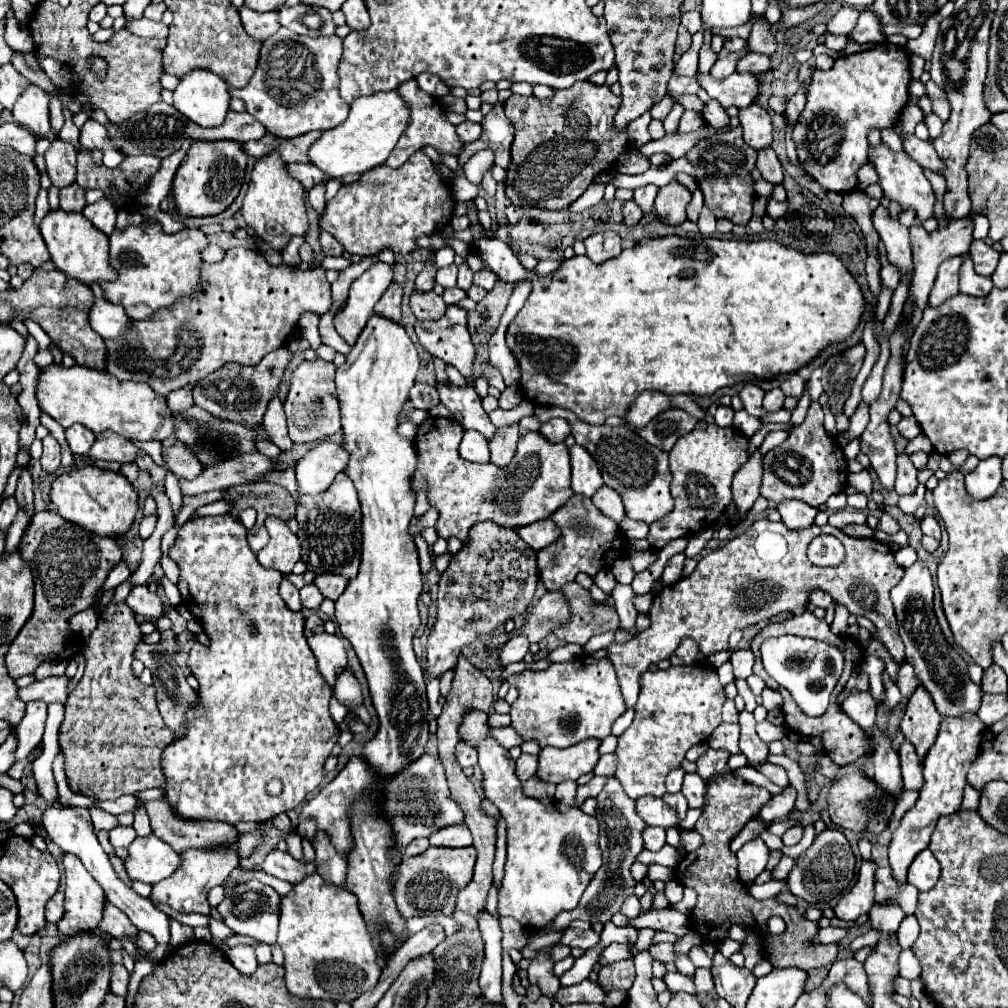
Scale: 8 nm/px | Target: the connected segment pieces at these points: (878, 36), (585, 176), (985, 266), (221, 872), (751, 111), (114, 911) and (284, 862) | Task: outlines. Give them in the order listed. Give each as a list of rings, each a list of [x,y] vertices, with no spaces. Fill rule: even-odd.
[[[870,11],[860,13],[856,27],[850,31],[848,39],[856,41],[856,43],[882,43],[886,37],[880,33],[880,21],[874,19],[874,15],[870,15]]]
[[[590,81],[574,83],[574,87],[566,91],[556,91],[556,95],[550,101],[540,101],[536,97],[522,97],[512,95],[504,103],[506,117],[516,127],[516,137],[512,143],[512,167],[508,169],[506,179],[506,193],[508,199],[522,207],[540,207],[540,209],[568,209],[570,203],[574,203],[592,183],[592,179],[612,167],[612,161],[616,163],[618,155],[628,145],[626,131],[616,131],[612,125],[612,119],[620,107],[620,97],[614,95],[606,85],[594,85]]]
[[[972,241],[968,253],[970,253],[970,259],[974,263],[974,271],[978,275],[990,277],[994,273],[998,259],[1000,259],[1000,253],[994,251],[986,241]]]
[[[210,847],[210,849],[186,849],[180,853],[180,867],[174,871],[174,875],[166,877],[162,883],[156,883],[152,889],[152,901],[154,903],[168,903],[174,909],[182,913],[202,913],[209,917],[209,929],[213,938],[225,939],[233,935],[233,932],[223,921],[210,916],[208,905],[208,891],[216,885],[224,885],[230,873],[238,867],[238,853],[236,847]]]
[[[752,103],[750,107],[746,109],[740,109],[740,125],[742,125],[742,137],[744,141],[760,151],[760,149],[766,149],[770,147],[772,143],[772,121],[770,121],[770,115],[764,107]]]
[[[106,901],[106,907],[104,907],[104,915],[102,915],[102,921],[98,925],[98,929],[102,933],[108,933],[110,937],[130,937],[134,941],[138,929],[130,923],[130,919],[126,919],[126,913],[120,911],[118,907],[114,907],[112,903]]]
[[[270,851],[264,859],[264,863],[256,865],[256,867],[242,867],[240,869],[244,871],[264,871],[272,877],[278,877],[278,879],[284,879],[288,883],[296,883],[296,881],[302,881],[302,877],[314,873],[314,863],[298,863],[296,859],[292,859],[288,853],[282,853],[282,851]]]

